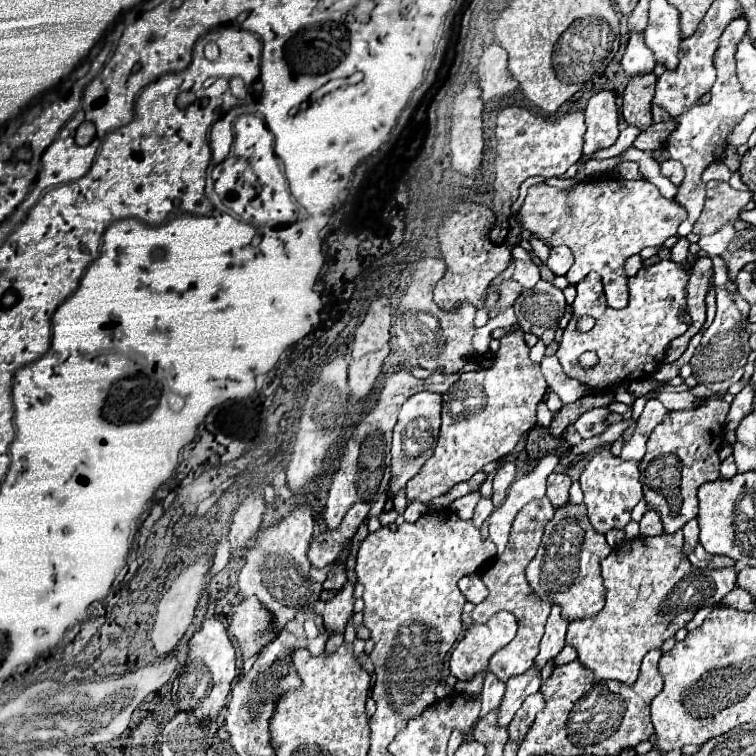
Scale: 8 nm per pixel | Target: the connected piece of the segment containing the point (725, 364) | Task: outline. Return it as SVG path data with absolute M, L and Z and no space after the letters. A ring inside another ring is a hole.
M716 289L716 307L718 309L716 309L714 321L704 331L702 341L690 359L690 365L692 365L692 371L699 384L708 385L708 389L722 393L734 381L738 381L742 377L744 365L746 365L746 355L750 353L750 345L748 345L748 333L744 331L740 311L736 309L736 305L732 303L732 297L724 289Z

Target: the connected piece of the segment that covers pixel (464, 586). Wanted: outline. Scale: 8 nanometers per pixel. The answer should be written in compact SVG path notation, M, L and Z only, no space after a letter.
M466 575L458 583L458 589L466 597L466 601L470 601L470 603L482 603L488 595L488 589L486 589L486 585L482 583L482 579L478 575Z

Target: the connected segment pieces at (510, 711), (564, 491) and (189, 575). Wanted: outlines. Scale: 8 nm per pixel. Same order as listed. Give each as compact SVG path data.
M536 667L528 669L526 673L520 673L520 675L514 675L506 681L506 693L504 693L504 699L502 699L502 705L498 707L498 727L506 727L514 713L518 711L518 707L522 705L522 701L536 693L540 689L540 671Z
M564 471L550 473L546 497L550 499L550 503L552 503L554 509L568 505L568 489L570 489L570 483L572 483L572 479L570 479L568 473L564 473Z
M206 557L198 559L196 563L188 565L170 585L170 589L164 593L164 597L158 603L158 613L156 613L156 621L152 627L152 643L154 643L154 651L158 657L168 655L170 651L174 651L174 647L178 645L178 641L182 639L186 627L192 623L194 619L194 609L198 605L198 599L206 587L206 575L210 571L210 561Z

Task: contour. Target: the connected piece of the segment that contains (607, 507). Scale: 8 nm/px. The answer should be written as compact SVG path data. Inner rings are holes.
M608 449L596 453L588 461L578 481L584 491L584 505L588 509L588 519L592 527L600 533L606 533L610 529L622 529L630 521L632 509L642 499L638 461L622 461L620 457L614 457Z

